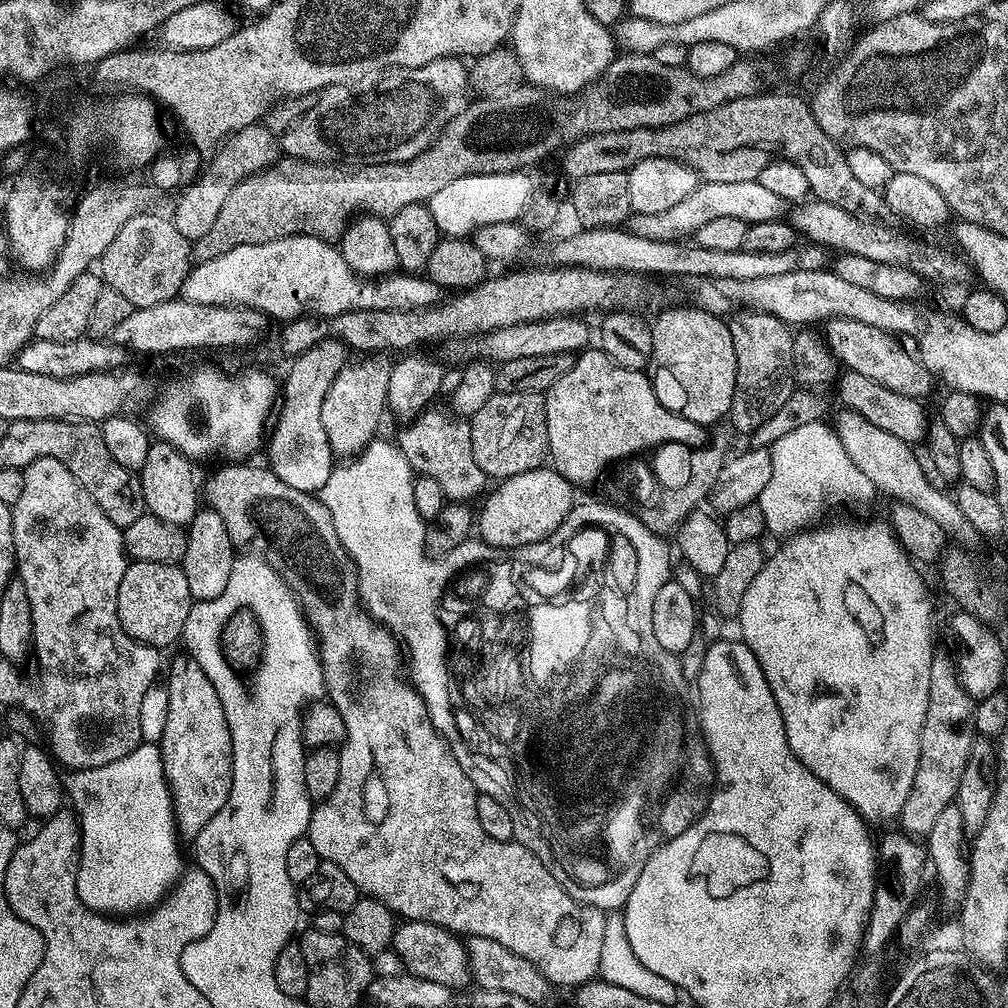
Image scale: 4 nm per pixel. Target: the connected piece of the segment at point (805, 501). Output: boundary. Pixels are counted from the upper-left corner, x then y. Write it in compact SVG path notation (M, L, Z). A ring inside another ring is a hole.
M809 422L783 435L770 447L770 482L766 482L766 490L762 490L758 501L769 533L795 537L811 529L815 520L822 519L828 504L860 504L877 495L870 478L850 462L850 454L846 454L835 427L826 423Z

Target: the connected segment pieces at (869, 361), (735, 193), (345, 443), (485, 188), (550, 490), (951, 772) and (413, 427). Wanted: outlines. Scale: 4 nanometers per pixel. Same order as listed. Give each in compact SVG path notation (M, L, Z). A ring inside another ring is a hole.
M841 316L832 318L823 325L826 347L847 371L863 374L865 378L874 378L874 382L882 382L890 390L907 396L923 397L930 377L911 351L903 348L897 337L878 330L874 326L866 326L866 322L854 322Z
M756 180L750 182L714 182L701 183L691 194L660 215L640 216L639 235L651 240L677 241L680 236L695 234L706 222L714 218L736 218L744 224L757 224L781 219L785 215L786 205L782 198L777 198L771 190L765 190Z
M368 354L353 359L336 375L330 390L326 390L326 399L322 401L322 426L326 426L333 453L340 455L341 452L344 458L358 454L379 433L376 431L380 428L380 419L386 413L390 390L393 361L388 358L384 354Z
M521 170L458 178L458 182L450 182L450 186L438 190L438 194L426 203L440 233L448 238L468 238L489 224L510 224L523 217L534 191L528 175L527 171Z
M552 466L512 476L508 480L499 481L495 487L484 509L478 512L479 539L495 548L518 548L545 540L562 525L562 518L570 514L574 503L573 484Z
M933 655L930 666L930 698L926 710L926 722L922 722L920 735L920 765L914 774L914 786L906 794L906 802L898 817L899 831L909 838L927 838L934 822L946 806L950 806L958 794L958 782L966 762L970 758L970 746L974 739L972 709L974 701L961 687L956 677L956 667L951 659Z
M429 406L425 408L415 418L409 419L405 423L408 425L400 432L398 447L402 450L406 462L410 462L413 473L421 476L433 476L433 478L437 479L449 501L471 501L471 496L476 496L483 490L486 477L482 466L478 466L478 462L474 462L474 446L470 442L470 423L455 411L447 410L448 412L443 412L442 409L436 407Z

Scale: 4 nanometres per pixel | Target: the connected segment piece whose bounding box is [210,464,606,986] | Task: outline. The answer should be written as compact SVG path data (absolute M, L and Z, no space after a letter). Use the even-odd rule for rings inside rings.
M236 464L224 469L212 484L211 505L216 512L222 514L226 522L226 534L230 534L233 545L256 543L265 560L279 572L280 577L288 583L289 588L295 592L297 599L306 609L306 615L318 637L318 651L320 661L324 666L324 684L327 699L342 714L342 722L346 722L347 740L339 749L340 769L338 770L338 786L334 788L334 794L316 807L313 807L312 817L308 823L306 839L314 842L314 850L318 850L321 860L334 862L338 870L343 870L346 878L354 882L356 889L364 896L372 896L378 902L382 902L397 917L404 920L421 920L422 922L434 922L434 926L442 926L446 930L455 932L461 937L467 938L477 936L478 938L494 938L494 942L502 942L506 950L514 950L514 954L522 954L526 962L530 962L548 980L549 985L572 984L579 986L586 984L600 976L600 963L602 962L602 938L606 930L604 921L605 913L592 904L582 904L575 900L571 894L558 882L554 874L541 860L524 845L517 844L514 839L506 842L494 842L482 830L478 823L478 806L476 797L478 791L475 784L463 772L462 766L455 761L454 754L449 748L449 743L441 733L436 731L432 720L428 716L428 708L418 693L409 683L400 681L400 670L402 674L402 648L396 638L383 626L378 626L362 607L360 602L360 581L358 569L348 557L348 552L342 546L338 538L336 521L332 519L325 506L315 495L294 490L294 486L286 486L282 478L278 478L271 467L255 468L254 465L244 466Z

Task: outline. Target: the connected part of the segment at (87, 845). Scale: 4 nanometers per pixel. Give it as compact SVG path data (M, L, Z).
M141 742L126 758L106 762L106 766L69 771L63 781L67 799L73 804L71 807L80 825L80 865L76 868L78 898L90 911L108 918L128 918L133 915L131 912L156 908L175 889L186 868L180 857L176 805L164 777L159 743Z

